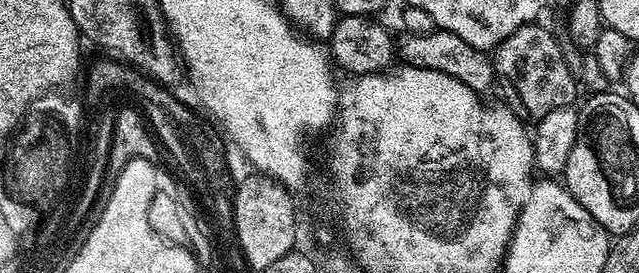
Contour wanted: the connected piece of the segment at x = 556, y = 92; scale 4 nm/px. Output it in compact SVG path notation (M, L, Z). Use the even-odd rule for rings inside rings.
M539 22L524 24L513 34L509 34L509 38L502 40L493 52L497 88L503 91L502 103L511 109L513 115L524 122L538 122L553 110L570 108L576 103L574 101L575 84L577 88L576 73L574 76L570 66L563 61L563 48L555 41L554 34L549 29L542 28L541 25L542 23Z

